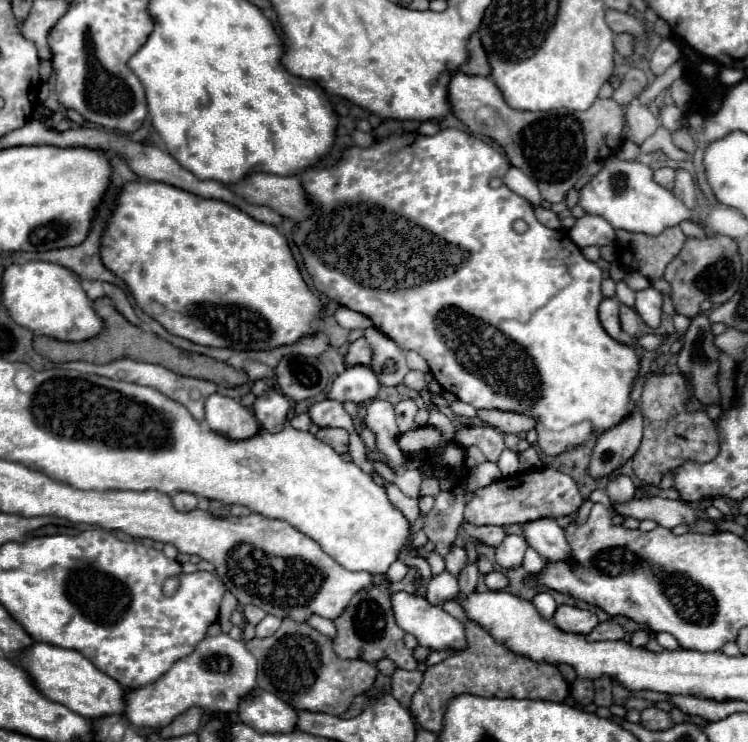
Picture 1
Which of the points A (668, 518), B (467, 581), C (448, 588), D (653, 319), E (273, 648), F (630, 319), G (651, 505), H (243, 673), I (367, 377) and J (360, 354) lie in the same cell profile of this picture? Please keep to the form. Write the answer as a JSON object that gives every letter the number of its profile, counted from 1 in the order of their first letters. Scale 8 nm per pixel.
{"A":1,"B":2,"C":3,"D":4,"E":5,"F":6,"G":1,"H":7,"I":8,"J":9}

